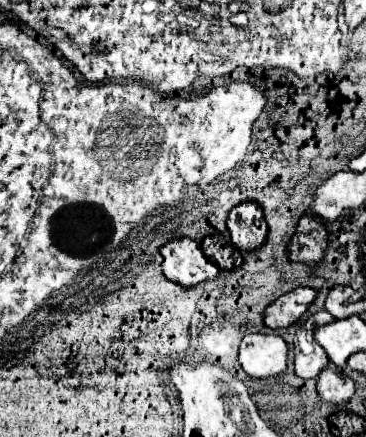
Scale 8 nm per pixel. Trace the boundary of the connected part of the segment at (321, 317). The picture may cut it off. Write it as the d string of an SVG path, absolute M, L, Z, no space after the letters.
M322 309L322 311L318 311L314 317L310 317L308 321L306 321L306 329L310 329L310 327L316 327L316 325L328 325L328 323L332 323L332 321L336 321L330 313L326 313L326 309Z

